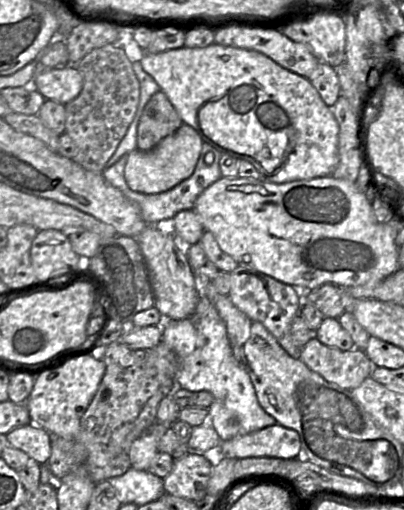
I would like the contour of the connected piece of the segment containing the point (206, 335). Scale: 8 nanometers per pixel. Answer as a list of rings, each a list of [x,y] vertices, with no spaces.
[[[206,296],[200,298],[191,316],[182,320],[168,320],[163,329],[162,341],[178,358],[176,384],[189,391],[209,391],[214,396],[208,408],[208,424],[214,428],[221,441],[277,423],[259,404],[249,374],[233,356],[226,325]]]

